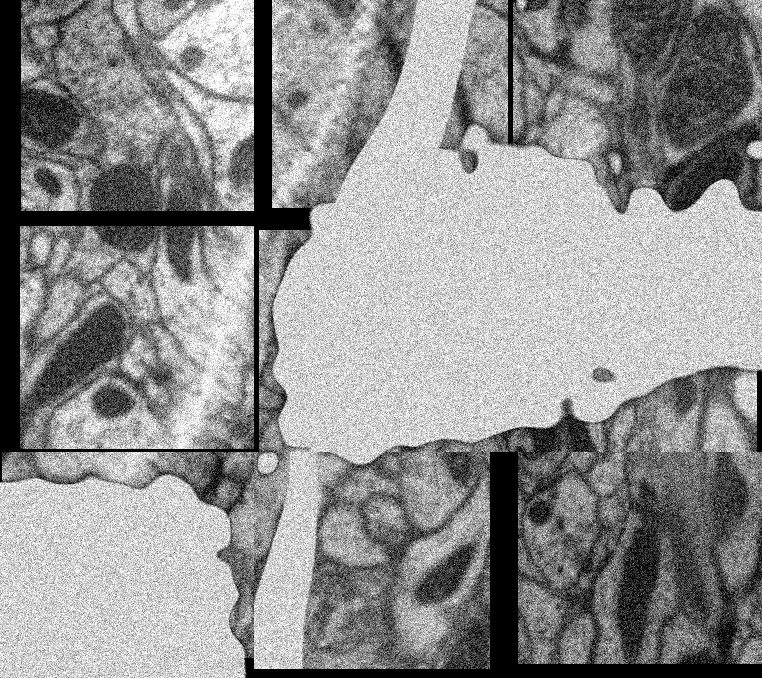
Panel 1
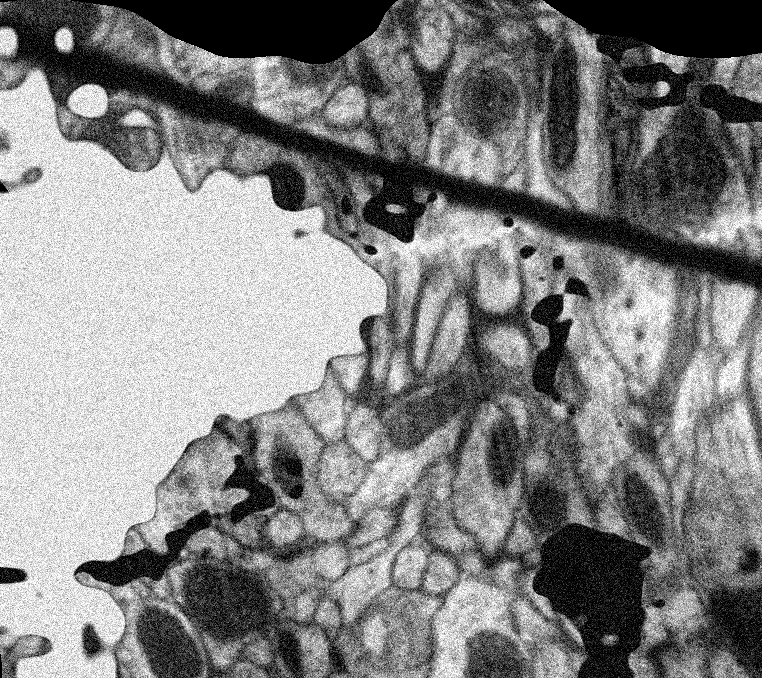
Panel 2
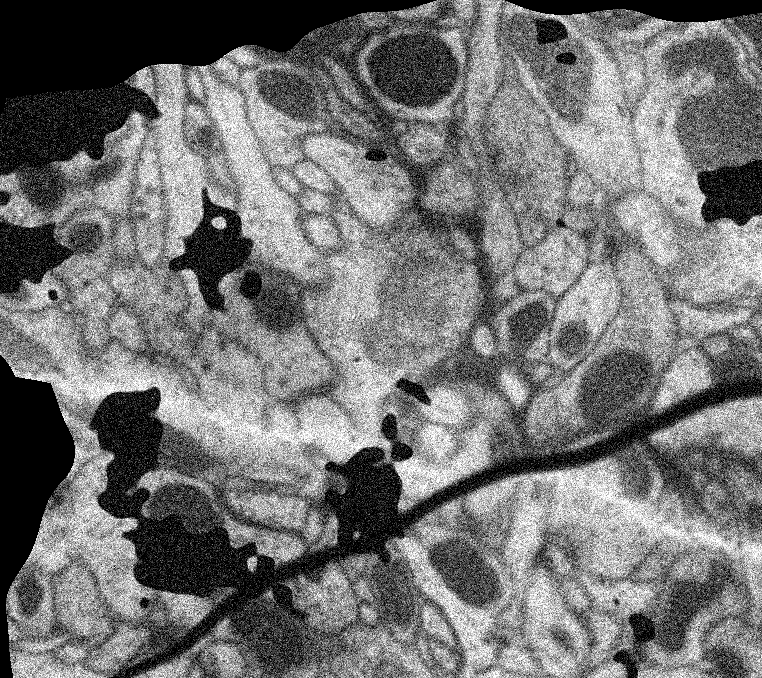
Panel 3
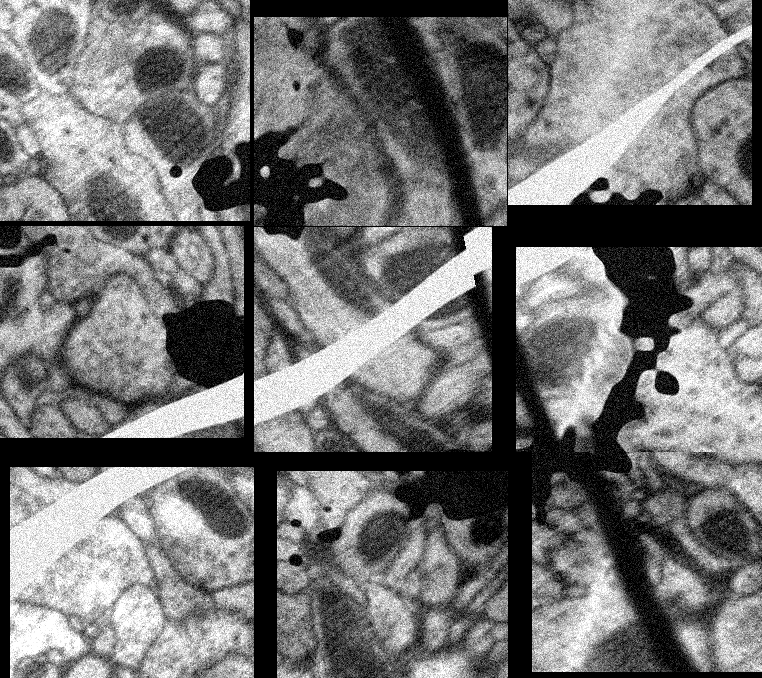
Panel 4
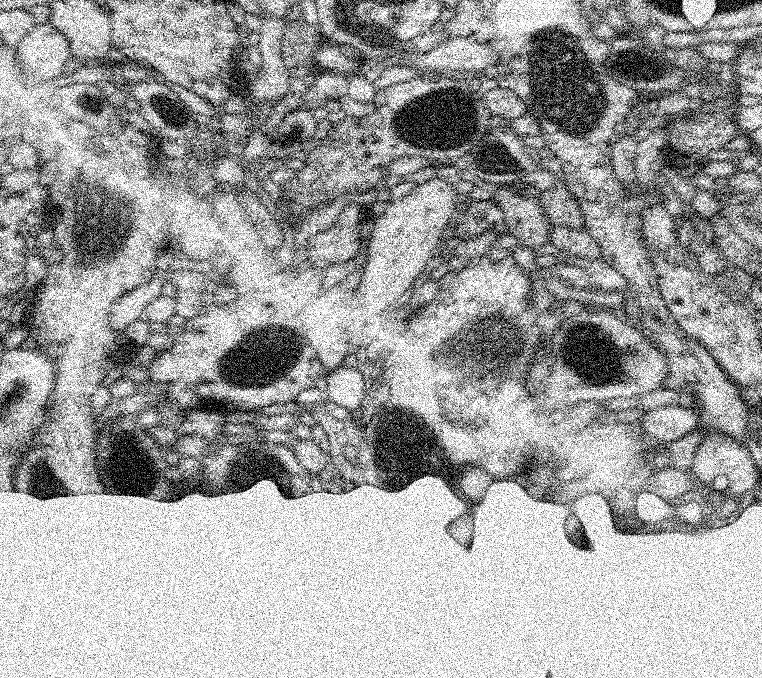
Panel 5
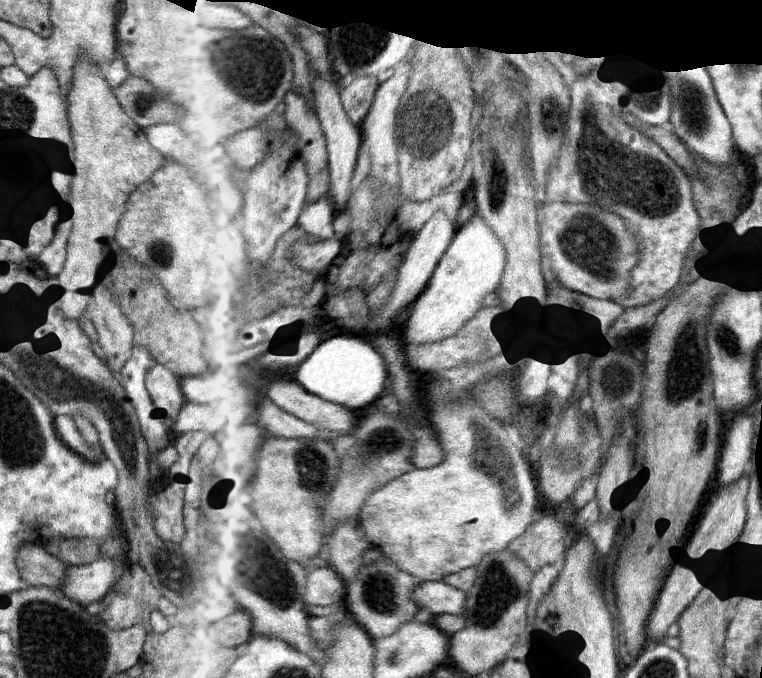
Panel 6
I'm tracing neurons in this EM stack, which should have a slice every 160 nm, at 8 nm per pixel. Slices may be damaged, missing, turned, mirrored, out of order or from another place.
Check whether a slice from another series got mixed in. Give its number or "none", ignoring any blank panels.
5

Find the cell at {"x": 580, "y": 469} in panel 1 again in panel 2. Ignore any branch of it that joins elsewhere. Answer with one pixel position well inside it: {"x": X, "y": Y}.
{"x": 611, "y": 523}

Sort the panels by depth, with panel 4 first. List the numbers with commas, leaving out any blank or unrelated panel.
4, 3, 6, 2, 1

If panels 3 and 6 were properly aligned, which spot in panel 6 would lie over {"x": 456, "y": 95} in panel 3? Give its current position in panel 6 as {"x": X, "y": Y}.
{"x": 391, "y": 66}

